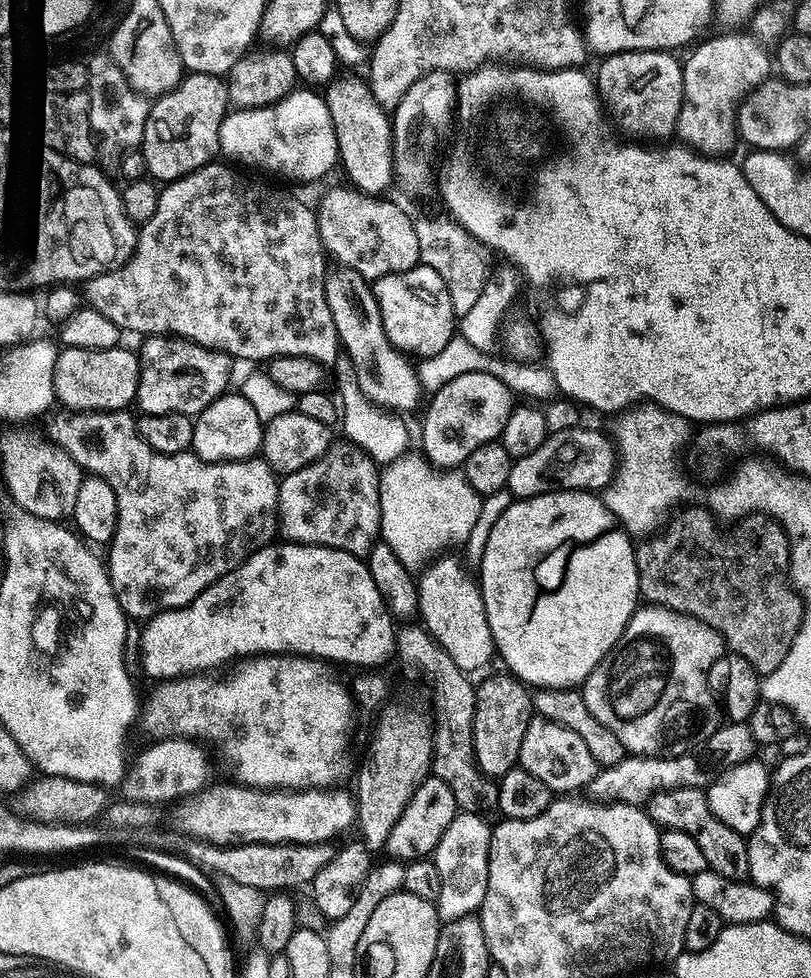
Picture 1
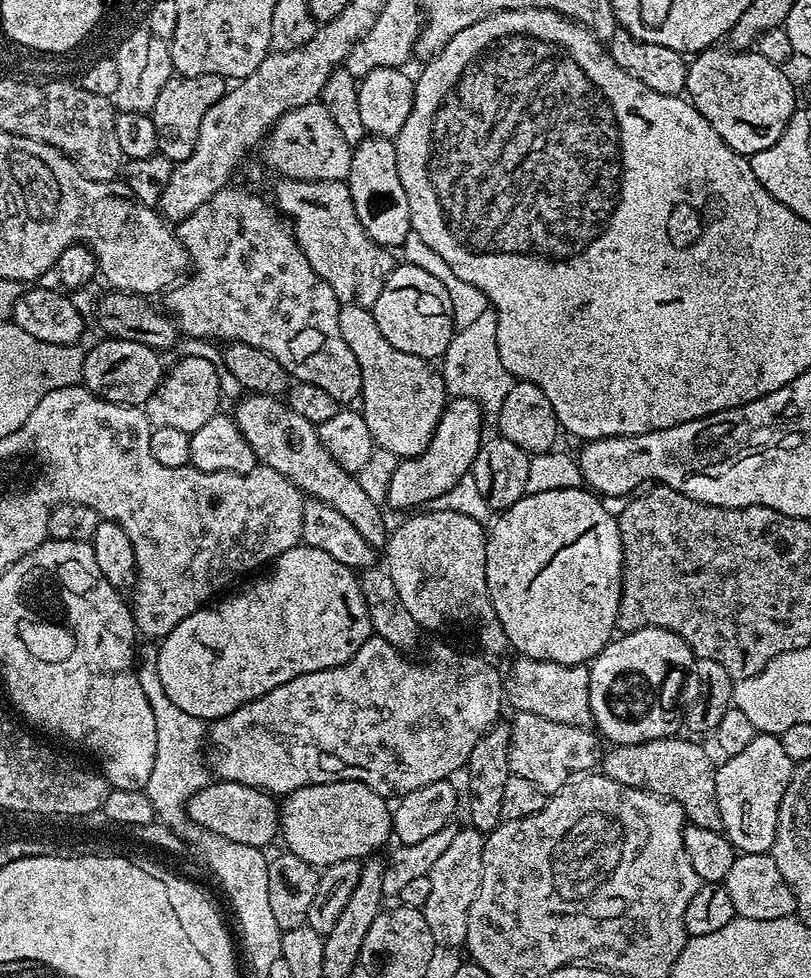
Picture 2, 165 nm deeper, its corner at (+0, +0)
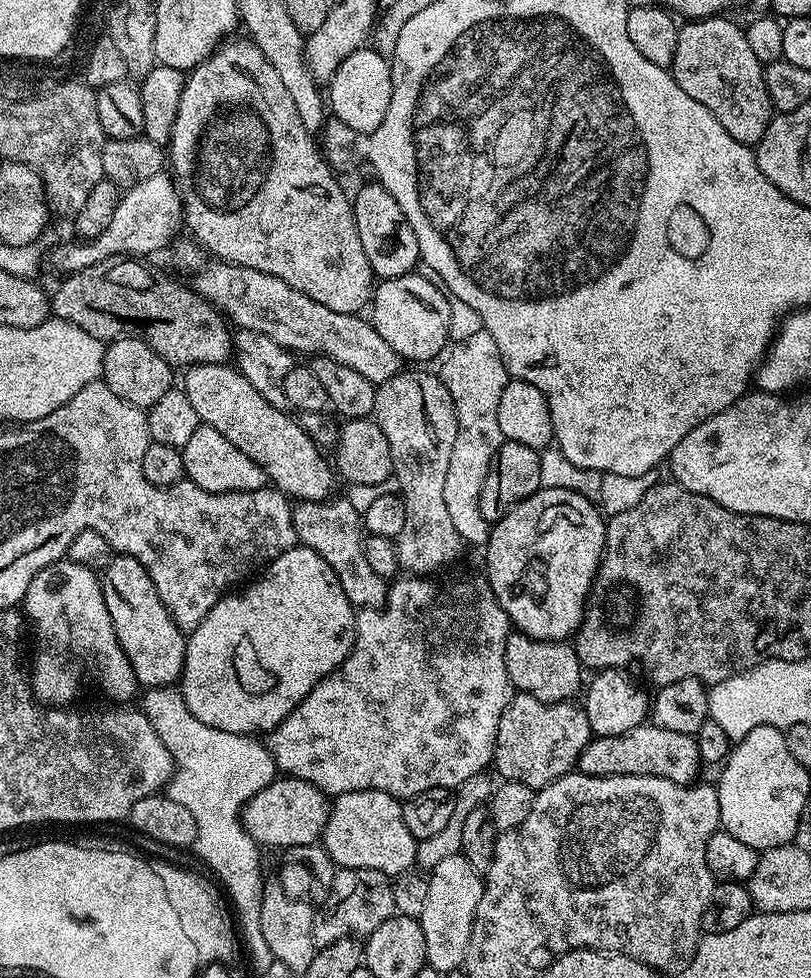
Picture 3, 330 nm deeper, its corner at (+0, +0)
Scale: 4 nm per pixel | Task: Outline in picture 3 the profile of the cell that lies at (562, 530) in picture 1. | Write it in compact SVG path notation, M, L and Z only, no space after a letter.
M548 489L530 494L514 505L501 520L491 525L488 533L488 585L494 590L502 610L519 631L539 640L567 641L584 617L584 602L592 589L600 555L604 553L605 517L595 503L570 489Z

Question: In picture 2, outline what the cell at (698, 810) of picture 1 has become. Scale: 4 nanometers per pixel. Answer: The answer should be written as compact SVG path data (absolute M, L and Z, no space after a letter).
M680 739L651 740L641 744L609 747L609 752L607 749L602 756L603 775L609 776L614 782L622 782L622 786L641 788L643 792L652 792L665 800L673 800L684 812L684 819L688 824L719 832L722 825L716 789L717 765L712 764L702 745L695 744L692 740Z

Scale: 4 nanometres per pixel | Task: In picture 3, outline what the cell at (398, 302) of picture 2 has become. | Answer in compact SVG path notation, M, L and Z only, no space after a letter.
M416 275L381 279L375 285L370 297L370 322L376 327L378 334L382 334L382 338L386 338L386 342L390 342L394 350L398 350L405 362L432 359L435 361L450 344L448 331L453 301L435 279L427 280L424 276Z

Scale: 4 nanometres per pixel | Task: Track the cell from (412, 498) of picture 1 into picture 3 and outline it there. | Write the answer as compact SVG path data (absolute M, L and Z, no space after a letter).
M485 331L473 334L460 343L453 343L439 364L438 375L450 392L457 414L457 437L454 441L454 451L450 454L450 467L446 470L446 490L444 491L446 511L450 513L450 518L454 521L454 530L458 530L461 541L465 545L484 546L488 543L490 522L480 509L480 495L482 482L486 482L486 474L496 458L496 452L505 441L502 430L498 430L498 398L502 398L502 390L508 385L510 377L508 371L504 369L502 354L498 354L498 342L494 342L494 338L490 338L490 334Z

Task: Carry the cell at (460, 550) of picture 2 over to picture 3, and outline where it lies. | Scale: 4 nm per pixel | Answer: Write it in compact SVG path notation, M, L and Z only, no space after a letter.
M402 370L398 375L387 382L377 387L375 394L375 410L373 412L373 419L376 424L386 435L386 440L390 442L390 454L392 455L392 471L394 473L394 484L398 489L398 495L403 500L405 522L401 532L395 536L394 543L396 545L396 553L398 554L398 562L400 568L408 574L432 574L435 568L440 568L443 564L448 563L454 556L458 555L460 548L462 549L462 541L458 530L454 530L454 521L450 518L450 513L446 511L446 470L450 467L450 454L454 451L454 441L457 437L457 414L454 410L453 399L446 386L441 382L439 375L435 373L420 372L418 370Z

